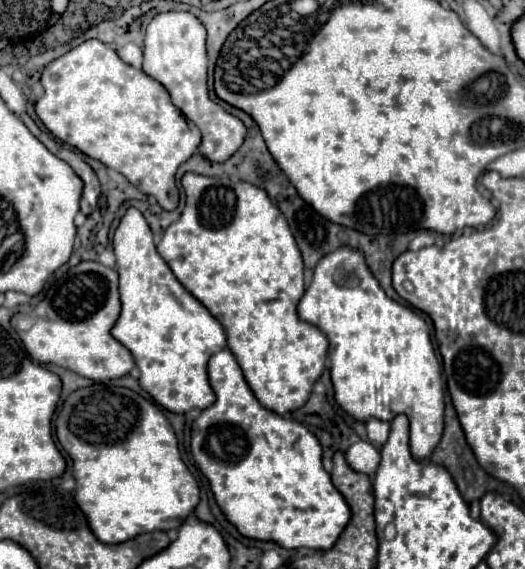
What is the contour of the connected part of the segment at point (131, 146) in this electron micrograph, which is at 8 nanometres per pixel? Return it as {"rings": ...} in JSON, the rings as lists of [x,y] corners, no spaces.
{"rings":[[[86,40],[86,42],[82,42],[80,46],[76,46],[76,48],[72,48],[70,52],[66,52],[64,56],[56,58],[54,62],[50,62],[50,64],[44,68],[44,72],[42,72],[42,80],[40,80],[40,82],[42,82],[44,94],[42,94],[42,98],[36,102],[34,110],[36,110],[38,118],[42,120],[42,124],[44,124],[44,126],[46,126],[58,140],[62,140],[62,142],[66,142],[66,144],[78,148],[78,150],[84,152],[86,156],[96,158],[96,160],[100,160],[104,166],[108,166],[108,168],[112,168],[112,170],[124,174],[124,176],[128,178],[128,182],[134,184],[140,192],[144,192],[146,196],[154,196],[156,202],[158,202],[164,210],[174,210],[174,208],[178,206],[178,200],[180,200],[180,198],[178,198],[178,188],[176,188],[174,176],[176,176],[178,166],[180,166],[182,162],[186,162],[186,160],[196,152],[196,148],[198,148],[198,144],[200,144],[200,130],[194,126],[194,132],[192,132],[192,128],[190,128],[188,120],[184,118],[184,114],[170,102],[168,92],[166,92],[156,80],[152,80],[150,76],[146,76],[142,70],[132,68],[132,66],[128,66],[126,62],[122,62],[122,60],[118,58],[118,54],[116,54],[114,48],[102,44],[100,40]]]}

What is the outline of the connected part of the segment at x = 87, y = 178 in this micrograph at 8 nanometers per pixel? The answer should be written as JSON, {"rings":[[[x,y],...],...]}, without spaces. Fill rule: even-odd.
{"rings":[[[24,112],[24,114],[20,114],[20,120],[26,124],[26,128],[52,152],[52,154],[58,154],[64,162],[68,162],[70,164],[70,168],[82,178],[82,182],[84,182],[84,190],[82,190],[82,200],[80,200],[80,210],[82,210],[82,214],[90,214],[94,208],[96,208],[96,202],[98,202],[98,196],[100,196],[100,182],[98,182],[98,178],[96,178],[96,174],[94,174],[94,170],[74,152],[74,150],[70,150],[70,148],[64,148],[64,146],[60,146],[58,142],[54,142],[46,132],[42,132],[38,126],[36,126],[36,122]]]}

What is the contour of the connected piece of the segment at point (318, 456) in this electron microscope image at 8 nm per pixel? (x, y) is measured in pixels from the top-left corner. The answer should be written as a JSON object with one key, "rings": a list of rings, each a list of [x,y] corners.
{"rings":[[[228,348],[210,358],[208,380],[216,394],[216,402],[202,410],[202,414],[194,420],[190,448],[196,466],[208,478],[216,504],[220,506],[228,522],[232,522],[236,530],[246,538],[276,542],[286,550],[330,550],[330,546],[334,546],[340,532],[350,520],[350,508],[342,494],[334,488],[330,474],[322,468],[322,448],[316,436],[302,424],[286,420],[260,406]]]}

